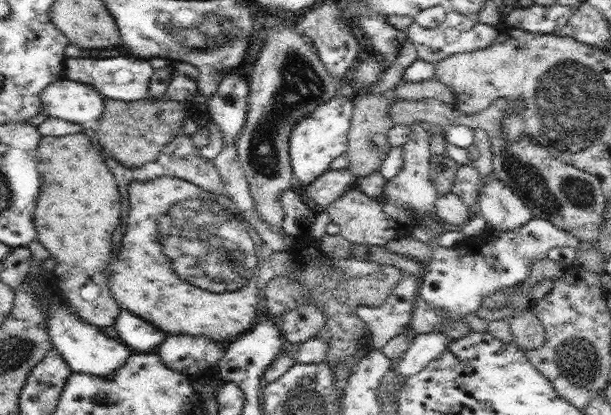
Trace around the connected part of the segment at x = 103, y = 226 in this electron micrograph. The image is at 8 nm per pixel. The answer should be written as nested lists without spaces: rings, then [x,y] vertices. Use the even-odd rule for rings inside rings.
[[[83,133],[59,137],[42,136],[38,145],[39,165],[37,165],[37,169],[43,177],[43,185],[41,185],[39,203],[37,203],[35,215],[33,215],[37,241],[51,253],[51,258],[57,262],[52,272],[57,275],[60,288],[68,299],[67,303],[71,309],[85,322],[95,325],[99,329],[113,327],[121,310],[109,289],[111,261],[107,261],[111,255],[111,235],[113,235],[115,227],[119,227],[119,221],[121,221],[119,191],[117,191],[115,177],[111,171],[107,171],[105,159],[101,157],[101,153],[93,147],[93,143]],[[87,283],[95,283],[99,287],[99,295],[92,301],[81,298],[81,289]]]

